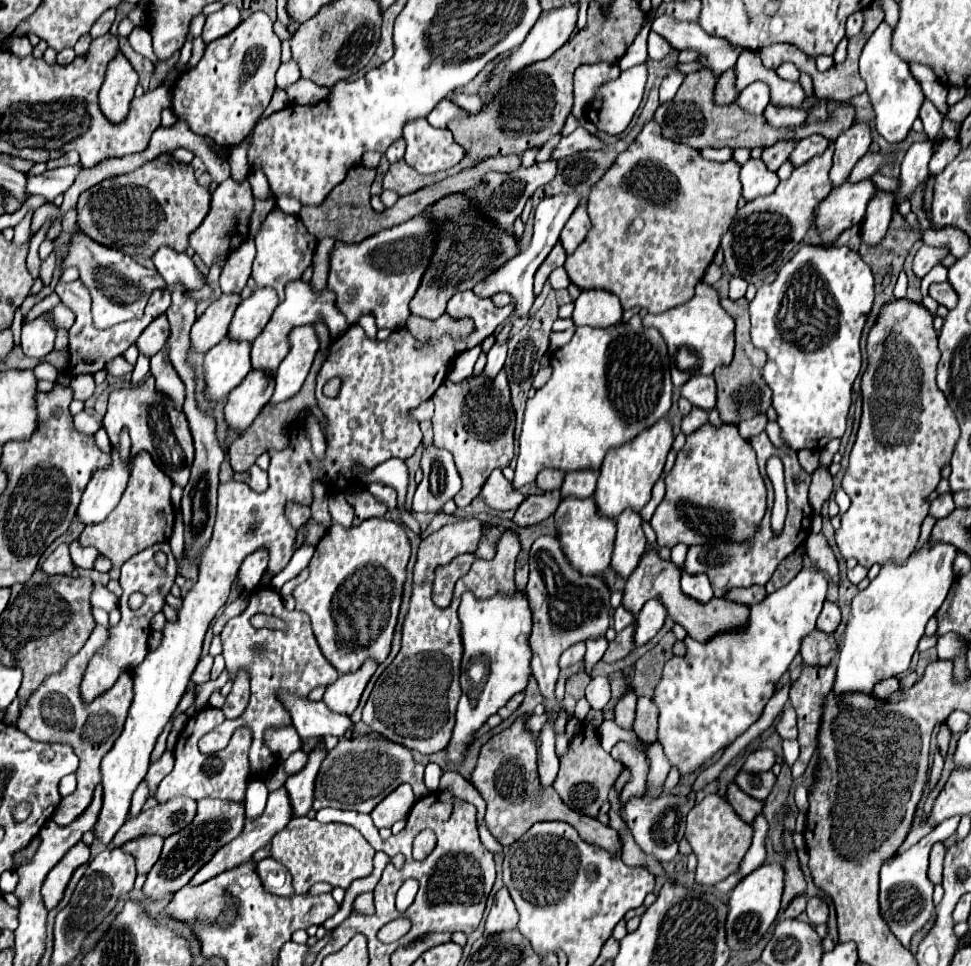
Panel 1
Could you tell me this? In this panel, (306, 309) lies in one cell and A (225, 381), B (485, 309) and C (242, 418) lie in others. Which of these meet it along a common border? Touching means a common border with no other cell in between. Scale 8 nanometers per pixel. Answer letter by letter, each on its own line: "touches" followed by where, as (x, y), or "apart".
A: touches (250, 356)
B: touches (342, 334)
C: touches (263, 371)

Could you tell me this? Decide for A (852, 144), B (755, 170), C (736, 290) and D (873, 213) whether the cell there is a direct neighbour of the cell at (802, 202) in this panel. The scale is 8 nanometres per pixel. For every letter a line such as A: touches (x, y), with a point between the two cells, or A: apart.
A: touches (831, 165)
B: touches (766, 194)
C: touches (741, 278)
D: apart

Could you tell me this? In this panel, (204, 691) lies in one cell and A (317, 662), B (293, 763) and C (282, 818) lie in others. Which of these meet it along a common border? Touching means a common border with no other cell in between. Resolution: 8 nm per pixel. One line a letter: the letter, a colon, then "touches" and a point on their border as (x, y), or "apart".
A: touches (229, 672)
B: apart
C: apart

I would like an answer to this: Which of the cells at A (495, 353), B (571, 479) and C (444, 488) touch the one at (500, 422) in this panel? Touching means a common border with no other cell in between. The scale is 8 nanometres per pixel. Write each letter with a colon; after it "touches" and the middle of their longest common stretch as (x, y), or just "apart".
A: touches (494, 376)
B: apart
C: touches (454, 465)

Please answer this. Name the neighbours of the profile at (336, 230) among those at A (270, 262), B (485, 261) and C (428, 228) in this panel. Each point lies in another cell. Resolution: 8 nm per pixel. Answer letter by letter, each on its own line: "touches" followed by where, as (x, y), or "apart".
A: touches (305, 227)
B: touches (443, 197)
C: touches (379, 231)

